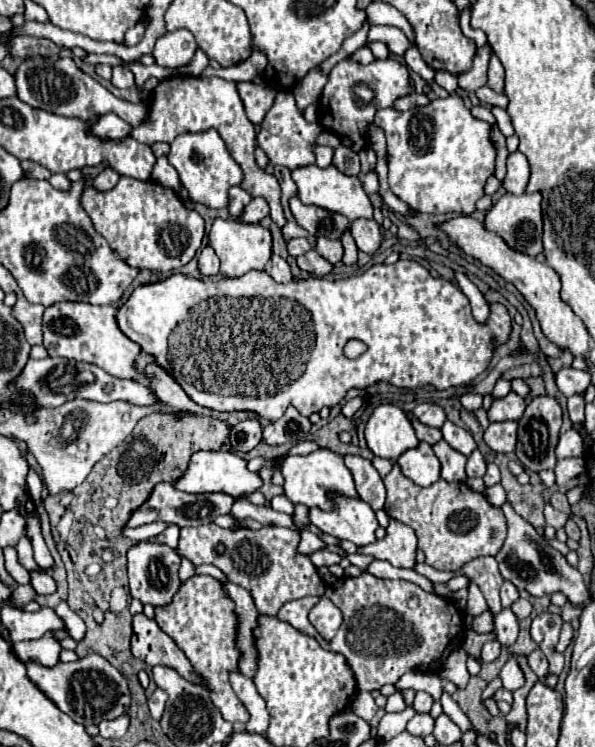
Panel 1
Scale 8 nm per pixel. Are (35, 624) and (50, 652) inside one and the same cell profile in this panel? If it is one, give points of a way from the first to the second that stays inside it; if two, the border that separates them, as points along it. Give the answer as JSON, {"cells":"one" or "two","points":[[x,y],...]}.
{"cells":"two","points":[[11,642],[38,640],[41,639],[43,636],[47,635],[51,635],[53,640],[60,642]]}

